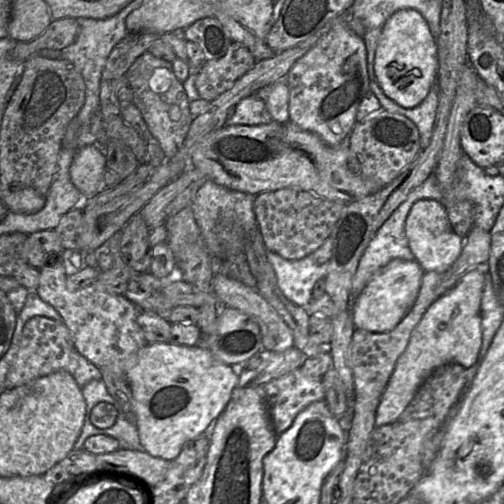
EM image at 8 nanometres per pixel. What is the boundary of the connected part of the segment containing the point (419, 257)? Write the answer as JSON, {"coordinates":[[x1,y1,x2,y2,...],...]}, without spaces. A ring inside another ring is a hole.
{"coordinates":[[421,199,413,204,406,219,405,231,415,260,424,271,445,273,463,248,464,238,454,232,443,204,434,199]]}

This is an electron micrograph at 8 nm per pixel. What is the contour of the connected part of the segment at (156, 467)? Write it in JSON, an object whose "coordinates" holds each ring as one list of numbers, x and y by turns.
{"coordinates":[[120,448,106,454,95,455,99,468,110,468,134,473,143,477,152,486,160,482,170,461,153,457,141,451]]}

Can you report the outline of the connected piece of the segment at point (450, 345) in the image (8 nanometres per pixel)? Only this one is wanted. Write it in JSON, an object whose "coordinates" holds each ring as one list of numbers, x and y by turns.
{"coordinates":[[487,263,486,266,470,269,449,291,439,296,428,307,412,331,406,349,396,361,376,411,376,427,396,421,410,403,420,385,435,368,446,363,457,363,468,369,476,362,482,343,481,300,487,274]]}

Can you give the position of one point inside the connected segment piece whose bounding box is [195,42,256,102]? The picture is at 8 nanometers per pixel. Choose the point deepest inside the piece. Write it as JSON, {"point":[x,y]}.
{"point":[212,78]}

